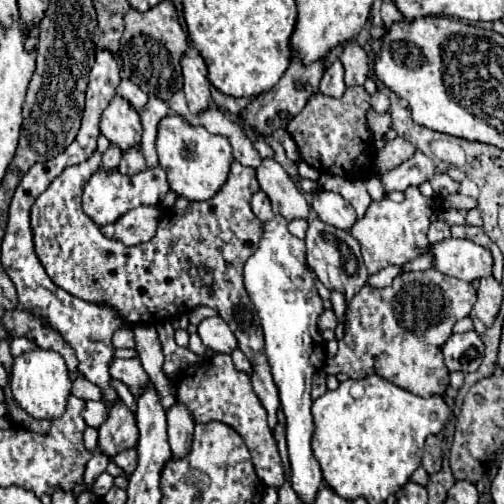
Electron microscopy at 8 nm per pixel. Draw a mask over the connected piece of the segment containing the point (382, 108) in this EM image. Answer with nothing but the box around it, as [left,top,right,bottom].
[371,90,389,112]

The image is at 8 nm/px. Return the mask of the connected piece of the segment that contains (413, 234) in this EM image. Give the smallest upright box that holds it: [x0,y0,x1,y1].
[351,186,439,274]

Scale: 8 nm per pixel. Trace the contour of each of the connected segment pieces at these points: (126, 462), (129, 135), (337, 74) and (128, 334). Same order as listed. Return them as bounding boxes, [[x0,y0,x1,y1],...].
[[113,450,137,474],[101,96,141,150],[319,60,345,98],[113,328,135,348]]

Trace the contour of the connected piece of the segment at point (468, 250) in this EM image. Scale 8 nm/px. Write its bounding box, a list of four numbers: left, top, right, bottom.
[431,238,493,282]

